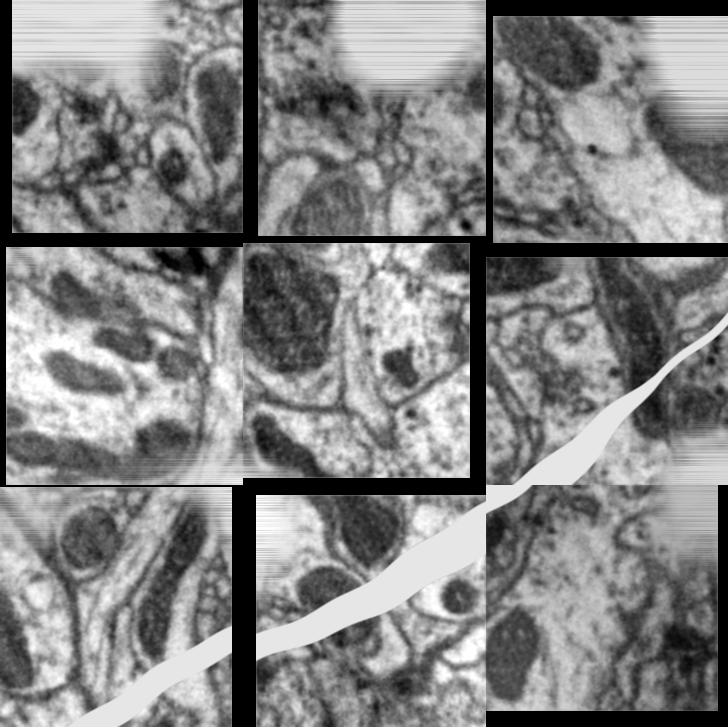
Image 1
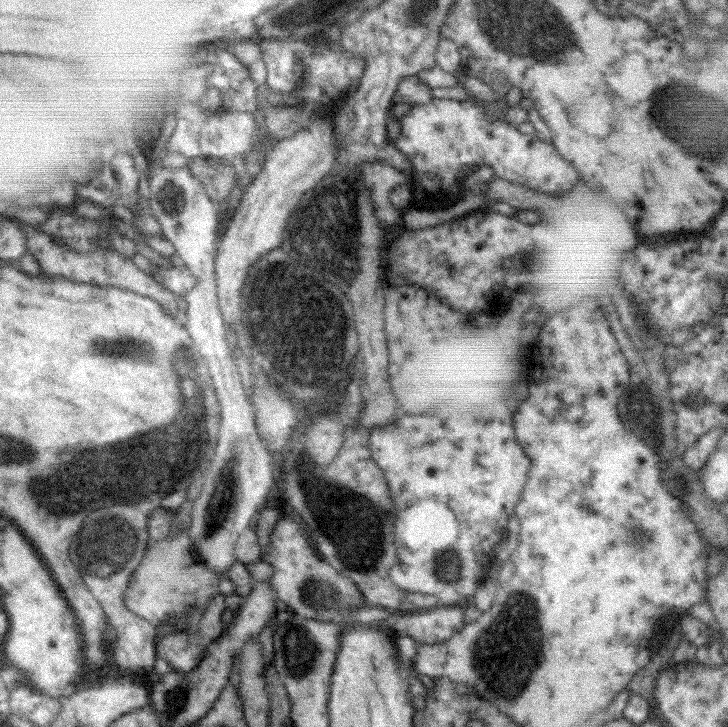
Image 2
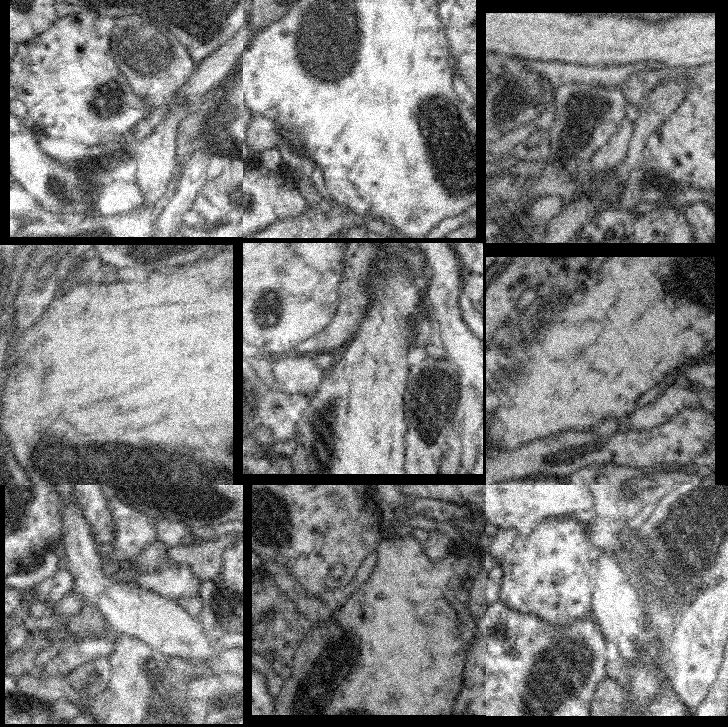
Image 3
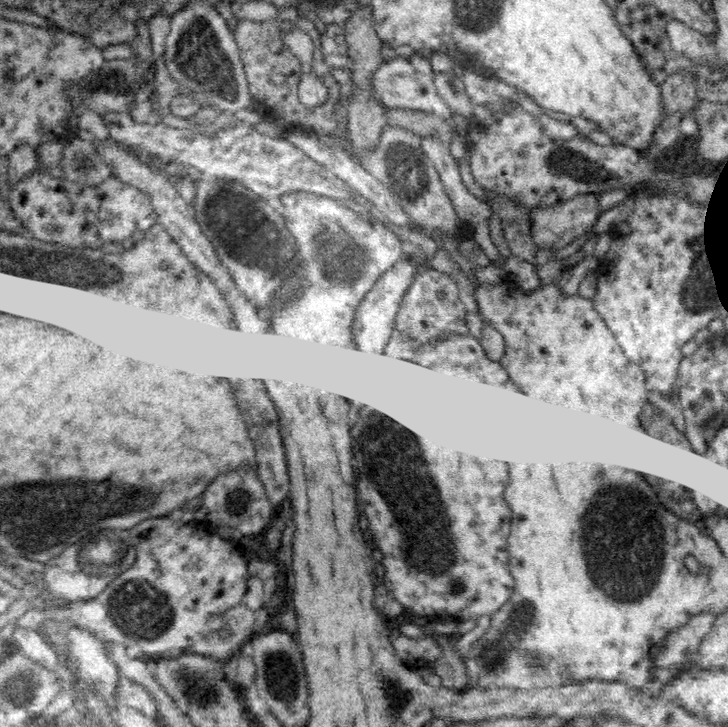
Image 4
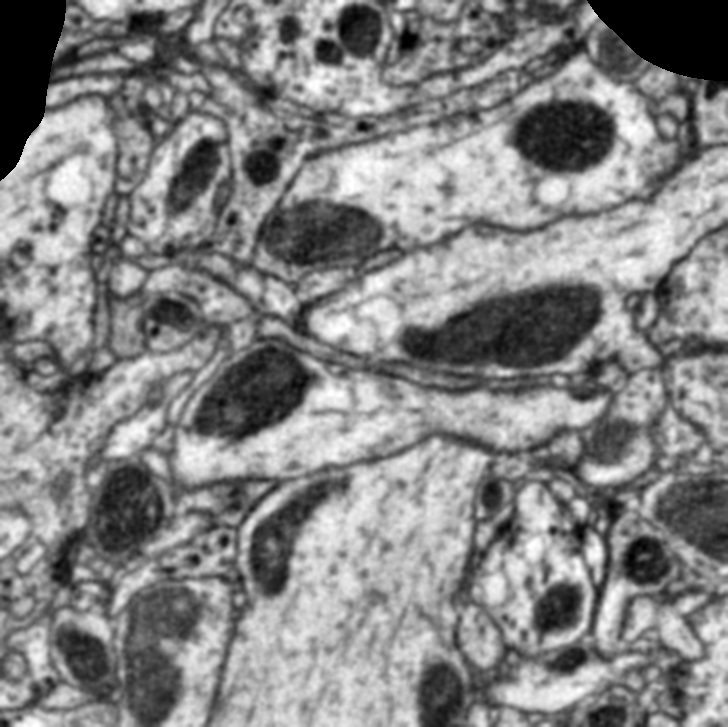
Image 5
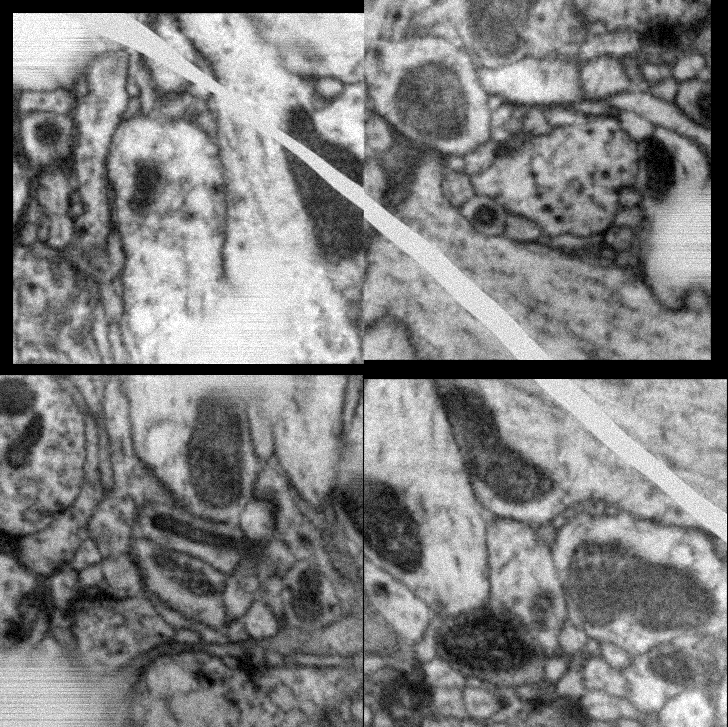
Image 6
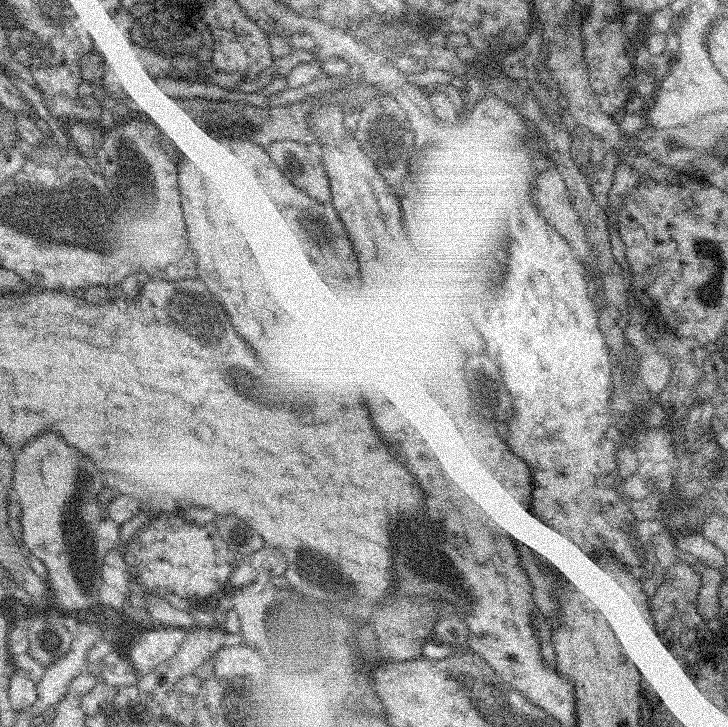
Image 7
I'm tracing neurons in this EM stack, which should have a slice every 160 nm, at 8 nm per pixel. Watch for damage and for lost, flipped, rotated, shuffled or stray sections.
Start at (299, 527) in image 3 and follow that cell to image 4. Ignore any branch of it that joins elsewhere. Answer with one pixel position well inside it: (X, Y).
(674, 265)

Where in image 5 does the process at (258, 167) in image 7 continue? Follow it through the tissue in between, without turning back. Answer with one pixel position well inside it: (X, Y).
(272, 411)

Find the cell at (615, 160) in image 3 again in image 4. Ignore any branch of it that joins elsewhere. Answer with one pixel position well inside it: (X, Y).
(271, 166)

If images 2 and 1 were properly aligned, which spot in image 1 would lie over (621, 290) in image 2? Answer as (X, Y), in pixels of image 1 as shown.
(618, 302)

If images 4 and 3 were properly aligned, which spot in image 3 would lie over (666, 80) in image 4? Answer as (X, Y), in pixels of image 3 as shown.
(538, 354)

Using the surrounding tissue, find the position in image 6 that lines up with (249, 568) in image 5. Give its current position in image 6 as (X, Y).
(558, 505)

